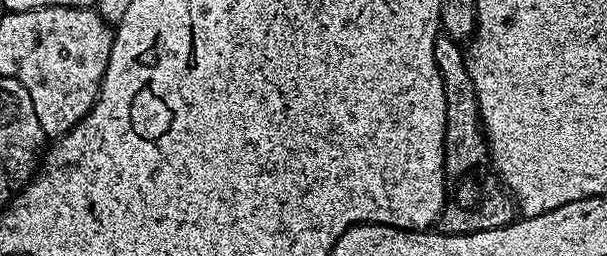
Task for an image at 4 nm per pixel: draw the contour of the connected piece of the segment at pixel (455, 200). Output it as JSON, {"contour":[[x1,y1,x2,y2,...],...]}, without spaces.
{"contour":[[441,34,436,38,434,58,444,83,446,98,444,178,450,185,450,199,444,205,444,212,438,221,439,227,454,236,504,228,517,219,518,209,490,163,478,94,474,90,474,78,470,78,465,49,447,34]]}

